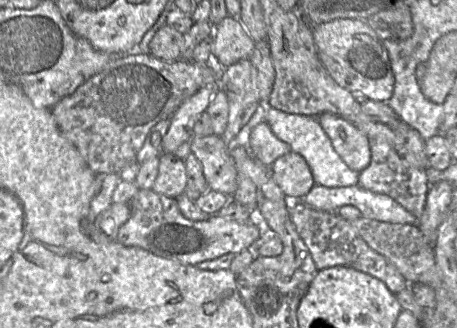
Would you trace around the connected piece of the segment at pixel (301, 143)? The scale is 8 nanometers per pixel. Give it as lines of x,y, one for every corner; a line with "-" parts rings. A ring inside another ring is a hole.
265,106
263,120
269,125
274,135
287,143
291,150
300,154
310,167
315,184
335,188
358,184
359,172
350,169
334,150
316,116
287,113
273,107

